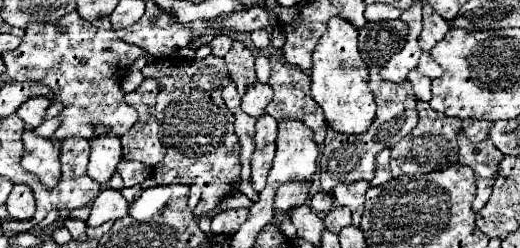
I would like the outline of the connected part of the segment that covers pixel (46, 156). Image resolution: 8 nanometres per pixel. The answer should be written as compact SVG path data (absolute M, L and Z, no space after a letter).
M31 130L23 132L25 154L21 158L21 166L27 172L33 172L43 186L55 188L61 180L61 162L59 162L59 146L51 140L35 136Z

